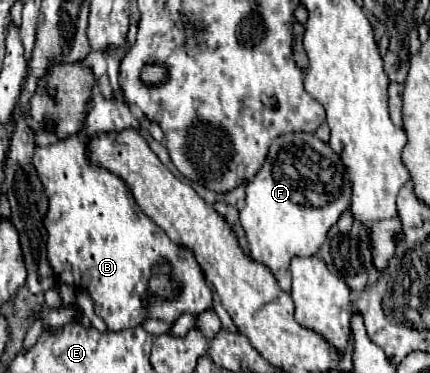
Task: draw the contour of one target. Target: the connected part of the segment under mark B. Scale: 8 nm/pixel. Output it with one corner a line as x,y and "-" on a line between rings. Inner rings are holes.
95,90
91,94
89,110
87,110
81,132
75,134
73,138
66,138
45,146
45,148
35,148
35,154
33,154
33,166
37,168
45,194
49,198
49,212
45,216
45,228
49,232
47,258
51,262
51,268
61,284
69,284
73,288
85,288
95,302
95,314
99,318
103,318
103,322
107,324
109,330
115,330
115,332
125,330
125,328
135,328
141,322
145,322
145,318
159,318
159,320
173,322
183,312
191,312
197,316
203,310
213,306
211,290
205,284
205,278
203,278
201,268
199,268
197,260
193,258
193,254
189,250
185,250
183,246
175,244
173,240
169,240
169,236
155,222
151,222
151,218
147,214
143,214
143,210
139,210
129,186
125,186
125,182
119,176
111,174
107,168
97,166
95,162
89,160
89,140
103,131
119,132
119,130
129,130
129,128
139,132
137,116
133,116
133,112
123,102
117,102
115,98
109,102
101,96
99,90
-
183,254
185,254
185,280
179,280
179,262
181,262
-
165,258
175,268
175,274
177,274
175,282
179,284
179,294
177,294
177,298
165,300
165,302
153,298
149,302
149,306
145,308
141,300
143,300
143,294
147,288
147,280
151,276
151,268
159,262
163,262

